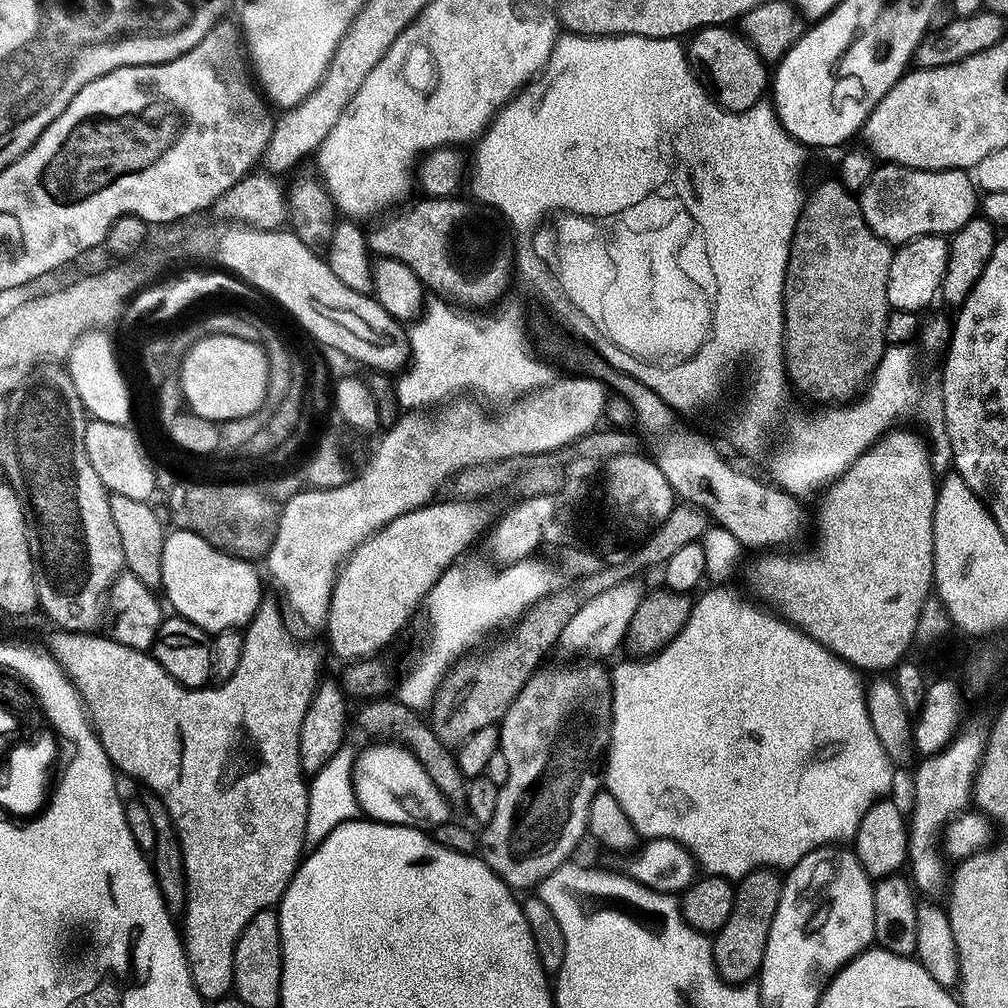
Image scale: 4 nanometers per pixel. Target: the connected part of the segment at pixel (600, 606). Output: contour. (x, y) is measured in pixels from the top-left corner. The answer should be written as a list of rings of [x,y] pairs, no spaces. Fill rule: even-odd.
[[[639,579],[624,580],[618,586],[610,586],[597,596],[589,596],[577,607],[576,613],[566,622],[566,630],[562,630],[558,641],[559,651],[585,652],[588,658],[604,658],[612,656],[625,643],[630,626],[630,618],[634,618],[634,610],[642,602],[646,588],[640,585]]]

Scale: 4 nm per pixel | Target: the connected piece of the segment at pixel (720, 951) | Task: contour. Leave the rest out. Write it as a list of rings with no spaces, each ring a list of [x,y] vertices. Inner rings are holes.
[[[753,868],[750,874],[746,874],[735,885],[736,897],[734,898],[734,910],[730,910],[730,918],[726,918],[726,926],[722,926],[720,931],[715,933],[712,940],[712,957],[716,963],[716,969],[720,975],[720,979],[726,981],[728,984],[746,984],[755,981],[760,974],[760,967],[764,961],[764,955],[766,954],[766,942],[768,941],[768,935],[770,934],[770,922],[774,922],[774,910],[778,910],[778,898],[780,897],[780,890],[782,887],[782,876],[779,871],[771,868]]]

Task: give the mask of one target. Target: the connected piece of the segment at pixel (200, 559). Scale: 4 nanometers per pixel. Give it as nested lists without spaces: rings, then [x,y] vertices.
[[[169,531],[164,537],[160,579],[163,595],[166,600],[168,595],[167,603],[170,608],[172,603],[175,615],[184,616],[209,634],[227,628],[243,629],[258,610],[262,599],[260,576],[252,568],[249,561],[219,552],[197,532]]]

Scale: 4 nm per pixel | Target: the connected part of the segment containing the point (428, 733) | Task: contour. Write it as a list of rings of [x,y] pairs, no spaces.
[[[368,698],[363,701],[360,709],[355,709],[354,724],[364,732],[369,732],[372,738],[391,738],[405,748],[410,749],[418,758],[424,776],[432,779],[432,784],[437,788],[439,795],[453,805],[465,803],[466,779],[459,763],[456,761],[457,753],[447,744],[443,744],[434,734],[431,723],[418,714],[417,709],[407,708],[403,699],[384,700],[388,698]]]

